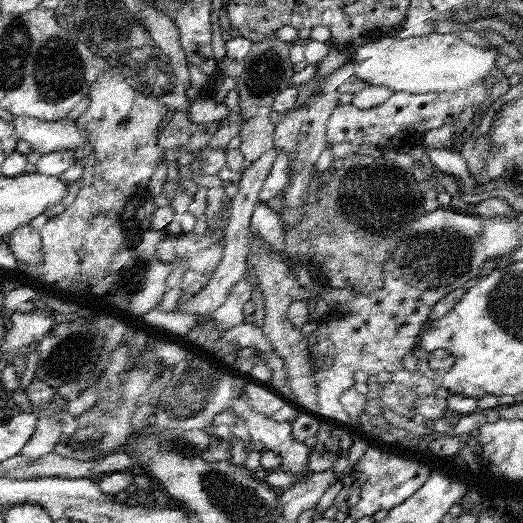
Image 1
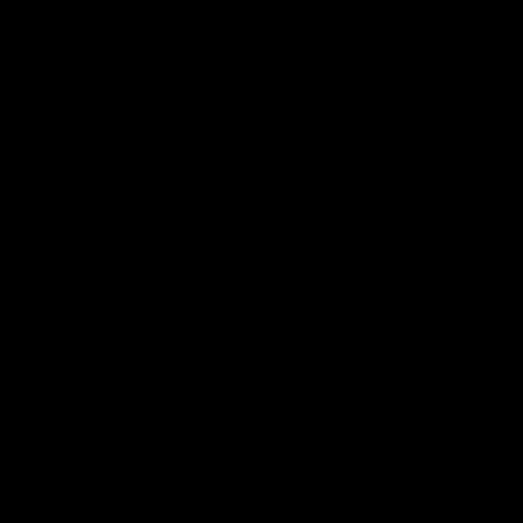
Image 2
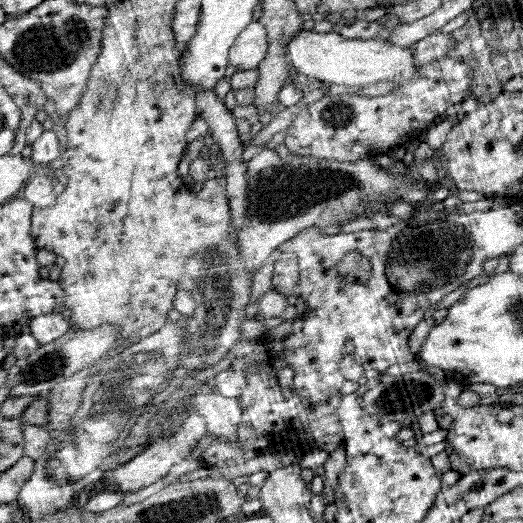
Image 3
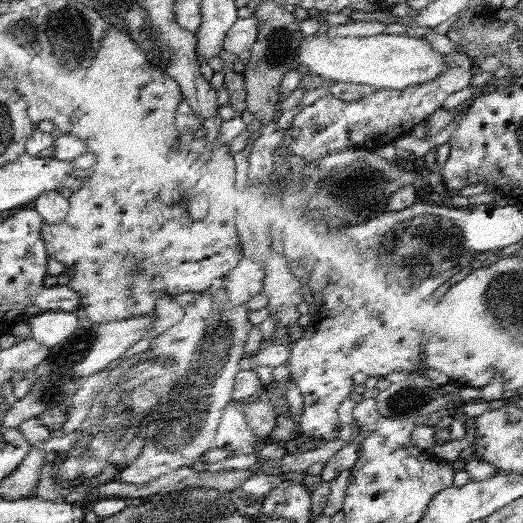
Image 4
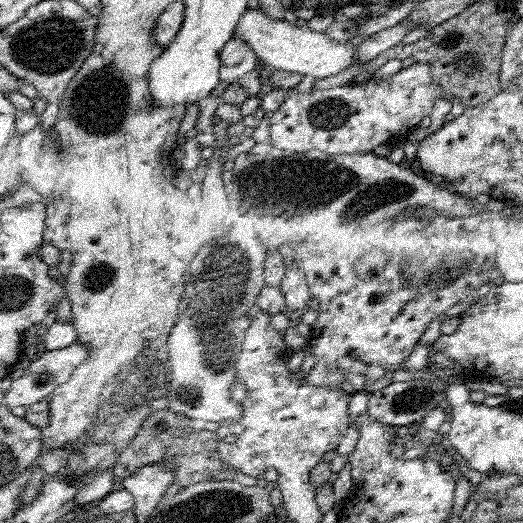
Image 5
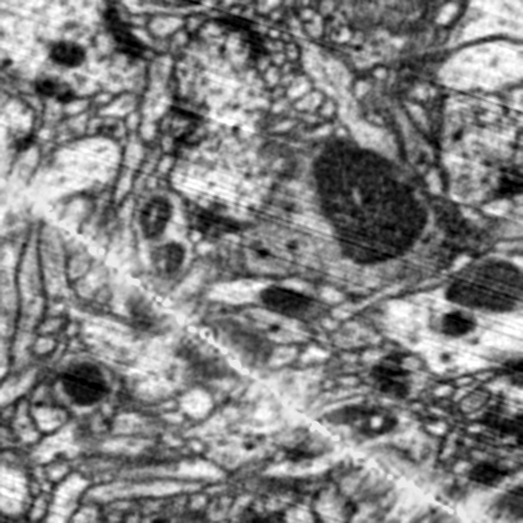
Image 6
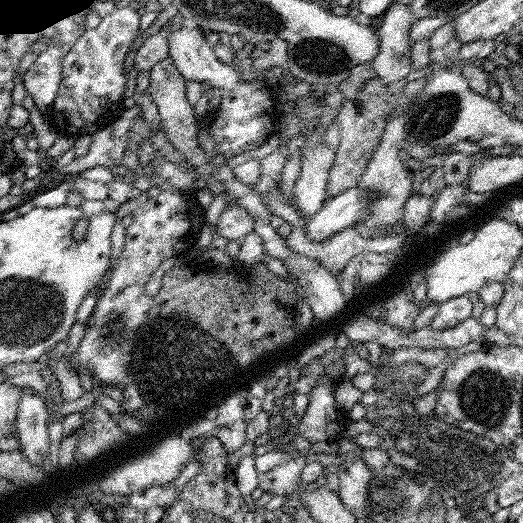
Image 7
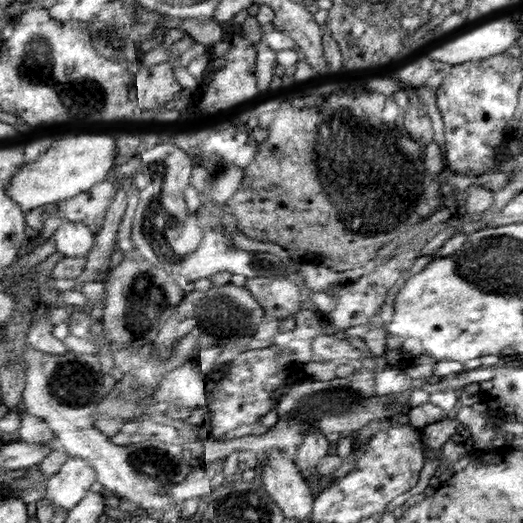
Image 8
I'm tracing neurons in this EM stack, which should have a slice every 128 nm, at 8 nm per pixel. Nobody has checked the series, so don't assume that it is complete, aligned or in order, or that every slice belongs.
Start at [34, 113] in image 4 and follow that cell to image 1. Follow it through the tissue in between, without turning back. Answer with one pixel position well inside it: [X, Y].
[45, 138]

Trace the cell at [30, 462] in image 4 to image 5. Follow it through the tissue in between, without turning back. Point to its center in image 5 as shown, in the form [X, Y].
[0, 506]

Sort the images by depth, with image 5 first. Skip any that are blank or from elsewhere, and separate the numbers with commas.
5, 3, 4, 1, 7, 8, 6

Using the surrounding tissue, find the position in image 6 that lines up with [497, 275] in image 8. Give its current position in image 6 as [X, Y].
[495, 298]

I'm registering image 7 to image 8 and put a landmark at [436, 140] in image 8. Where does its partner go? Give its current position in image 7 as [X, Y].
[129, 425]

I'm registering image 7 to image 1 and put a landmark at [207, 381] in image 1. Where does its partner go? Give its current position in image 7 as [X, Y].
[307, 118]

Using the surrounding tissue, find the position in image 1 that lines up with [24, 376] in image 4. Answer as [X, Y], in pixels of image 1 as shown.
[37, 344]

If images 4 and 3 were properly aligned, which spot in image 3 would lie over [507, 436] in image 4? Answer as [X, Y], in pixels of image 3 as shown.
[499, 431]

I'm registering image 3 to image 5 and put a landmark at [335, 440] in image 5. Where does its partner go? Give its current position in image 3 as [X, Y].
[326, 439]

